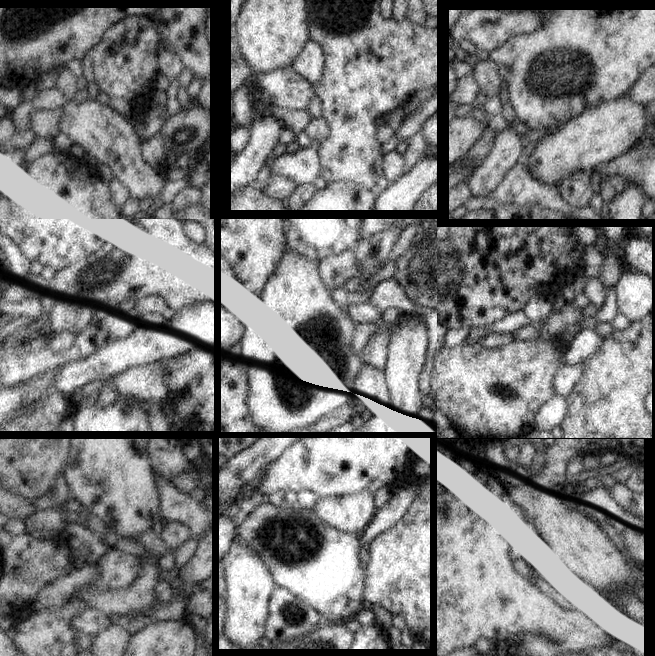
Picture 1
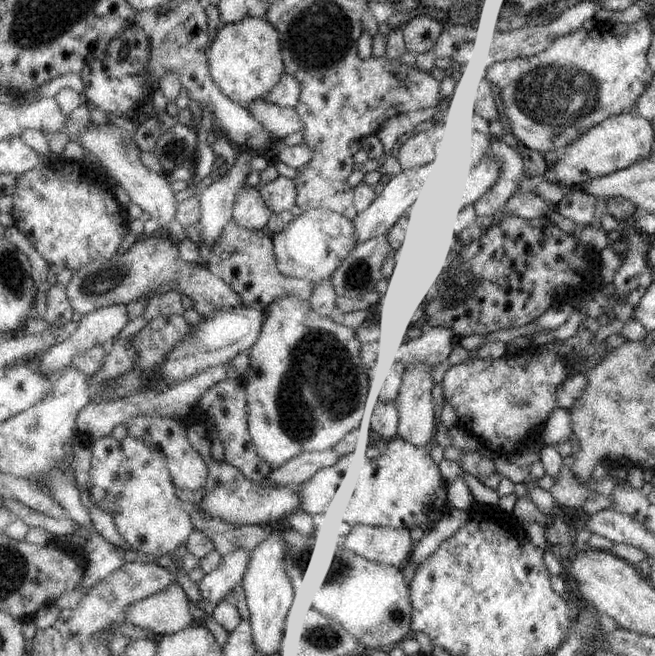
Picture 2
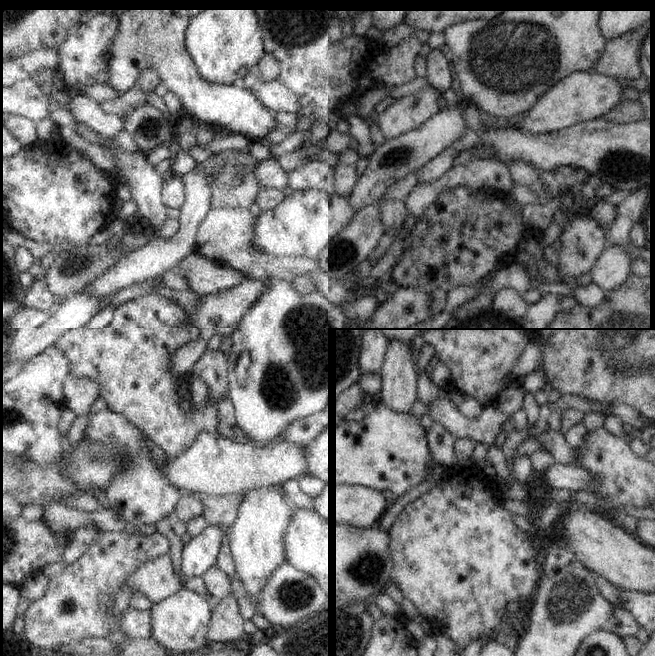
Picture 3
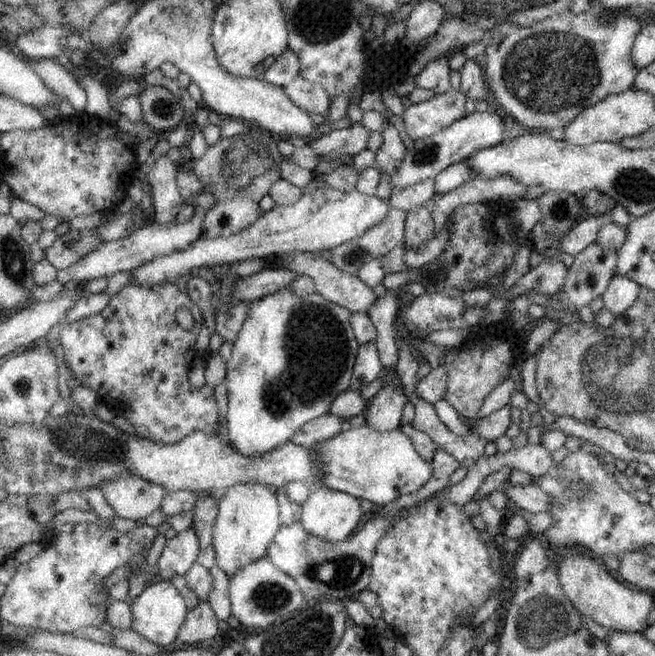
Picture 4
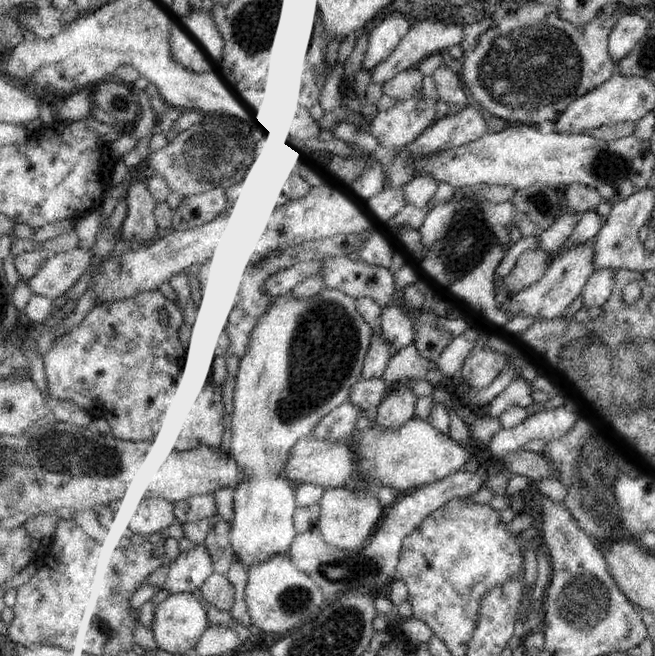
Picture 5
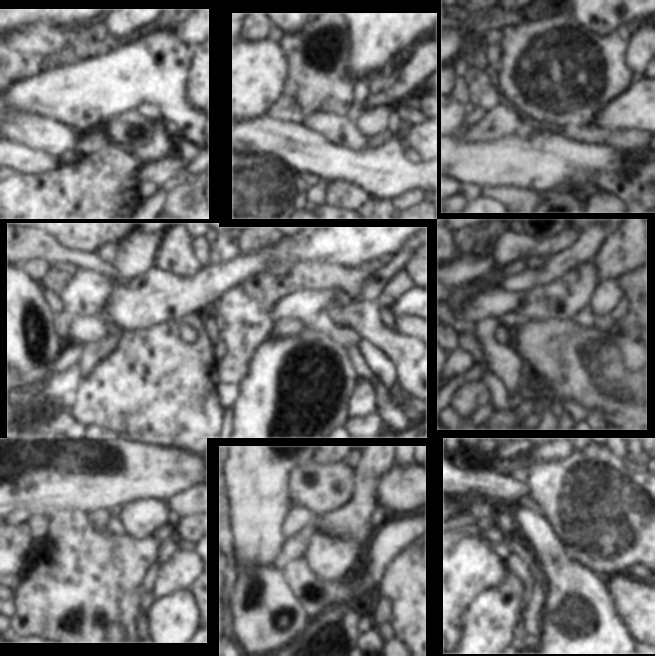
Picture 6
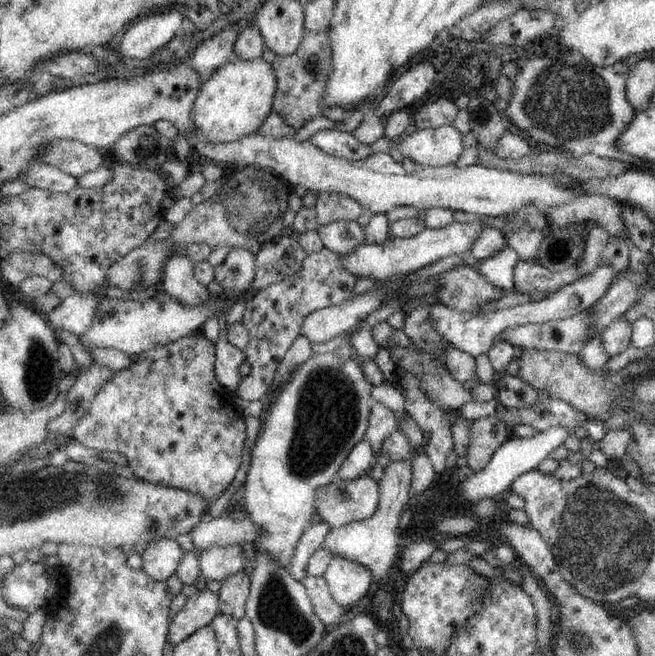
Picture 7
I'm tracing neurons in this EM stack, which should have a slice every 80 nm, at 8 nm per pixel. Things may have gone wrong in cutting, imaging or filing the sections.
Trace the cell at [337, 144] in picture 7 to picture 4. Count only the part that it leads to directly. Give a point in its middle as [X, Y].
[313, 98]

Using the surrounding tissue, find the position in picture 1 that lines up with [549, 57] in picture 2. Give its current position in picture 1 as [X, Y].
[557, 35]

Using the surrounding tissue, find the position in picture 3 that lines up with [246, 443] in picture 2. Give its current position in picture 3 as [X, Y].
[231, 408]

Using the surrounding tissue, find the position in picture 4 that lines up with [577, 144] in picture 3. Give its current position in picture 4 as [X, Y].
[602, 163]

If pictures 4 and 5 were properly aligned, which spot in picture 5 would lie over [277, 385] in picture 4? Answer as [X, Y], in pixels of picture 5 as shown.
[284, 384]

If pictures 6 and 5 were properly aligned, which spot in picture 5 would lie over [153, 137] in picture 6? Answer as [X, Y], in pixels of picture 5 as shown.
[130, 104]

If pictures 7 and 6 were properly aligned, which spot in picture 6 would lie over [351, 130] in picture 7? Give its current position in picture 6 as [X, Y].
[357, 117]

